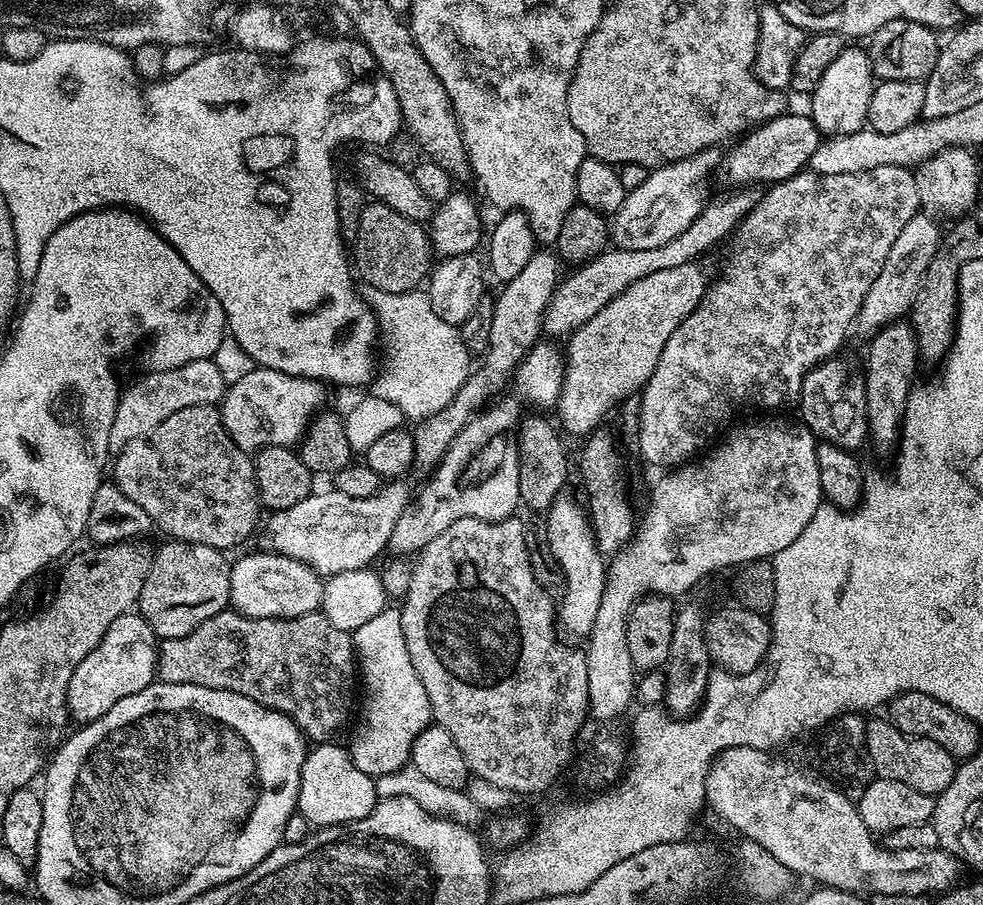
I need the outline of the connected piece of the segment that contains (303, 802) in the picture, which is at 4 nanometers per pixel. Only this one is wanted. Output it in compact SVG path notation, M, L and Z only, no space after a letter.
M320 742L316 748L307 753L300 774L298 812L308 820L309 825L316 828L329 828L335 824L349 824L355 820L366 818L370 810L378 803L376 782L373 777L362 774L358 766L354 766L352 755L347 747L336 745L336 742Z

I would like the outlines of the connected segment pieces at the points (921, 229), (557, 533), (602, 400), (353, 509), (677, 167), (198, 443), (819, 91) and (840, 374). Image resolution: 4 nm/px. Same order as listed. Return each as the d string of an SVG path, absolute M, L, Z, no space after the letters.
M925 212L916 213L898 233L894 246L890 246L890 254L870 286L866 298L862 302L860 312L856 315L856 324L867 334L875 334L886 324L899 320L911 309L912 299L920 288L920 279L926 274L936 251L940 249L942 228L940 232L937 220Z
M561 498L555 500L548 509L546 527L550 550L564 576L564 587L559 597L561 600L558 600L559 631L568 636L591 637L594 618L598 618L598 606L602 602L606 562L596 547L589 517L581 505L579 508L574 501Z
M693 262L646 274L646 278L634 282L625 292L618 294L618 298L602 306L602 310L598 310L590 322L567 337L564 380L560 383L558 405L559 427L565 433L568 431L584 436L599 429L605 423L604 415L612 407L615 409L628 397L635 397L648 383L658 366L658 358L662 358L662 349L666 347L666 342L670 342L670 334L674 334L680 323L704 301L704 294L710 287L710 280L704 277L704 272L698 265L699 263Z
M400 478L393 479L370 498L350 498L335 490L317 491L302 498L298 506L272 512L268 520L267 547L302 561L324 578L346 570L368 568L371 560L387 549L394 522L398 522L402 510L413 499L413 489L408 489L404 482Z
M707 148L685 160L651 169L646 182L627 192L622 206L611 217L611 243L626 250L654 250L678 238L709 203L708 179L721 163L722 156L718 153L716 148Z
M210 404L186 406L186 410L178 410L174 414L170 414L170 418L166 418L166 422L158 422L158 426L154 426L142 438L134 438L134 442L127 444L121 452L115 453L114 463L110 468L110 476L118 486L118 490L122 490L122 494L126 494L126 498L130 498L130 502L134 502L134 506L142 506L144 513L152 519L153 525L157 529L161 528L168 535L165 537L181 544L201 544L202 546L210 546L221 550L236 548L243 540L251 538L252 531L255 530L256 523L260 520L260 512L262 513L260 495L256 492L256 465L253 457L244 449L239 448L228 436L220 417L219 407Z
M846 46L834 63L822 74L822 82L810 93L810 115L821 137L831 138L861 132L868 122L870 98L874 87L872 63L863 47Z
M829 358L821 362L818 367L811 368L802 378L802 390L798 401L800 408L799 419L809 428L817 441L837 444L839 448L860 450L864 440L869 439L868 417L865 413L866 390L864 389L864 377L859 371L852 372L852 368L841 358Z

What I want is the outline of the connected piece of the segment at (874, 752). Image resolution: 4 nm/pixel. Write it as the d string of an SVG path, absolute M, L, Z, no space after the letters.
M881 718L872 720L868 729L863 729L866 753L872 759L872 768L875 775L881 780L902 782L914 790L933 798L939 796L954 778L958 767L957 757L951 756L938 742L930 742L925 736L905 736L902 730L892 725L891 720Z

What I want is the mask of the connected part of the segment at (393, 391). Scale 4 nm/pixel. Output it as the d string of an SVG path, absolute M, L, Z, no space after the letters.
M363 285L360 293L376 314L377 327L383 339L385 336L392 344L392 376L378 376L372 394L398 406L410 420L421 420L441 412L456 397L472 372L470 354L460 334L461 329L438 318L425 289L390 294L389 291Z

